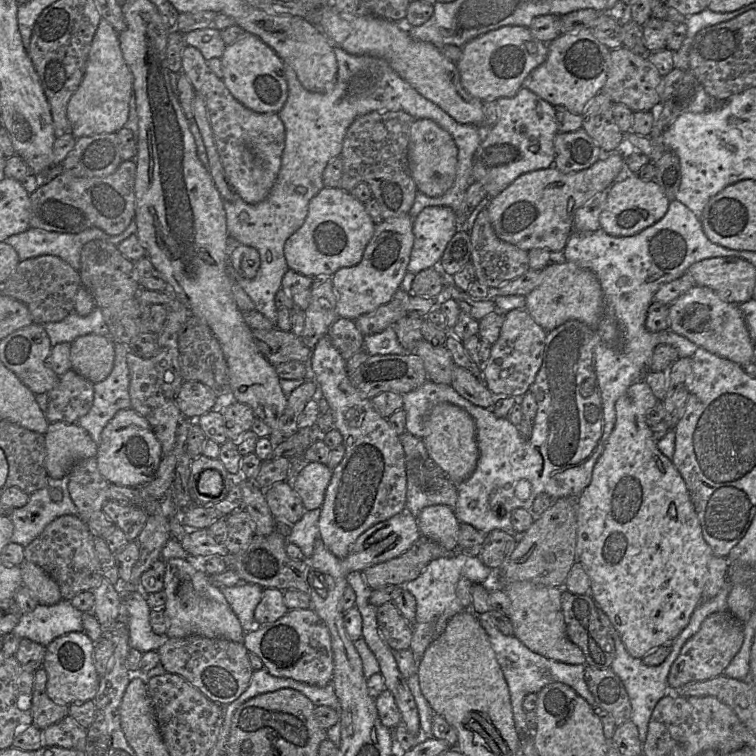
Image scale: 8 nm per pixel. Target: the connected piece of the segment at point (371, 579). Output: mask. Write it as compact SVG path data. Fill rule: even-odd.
M421 536L403 554L367 568L363 571L363 576L372 590L387 585L402 586L418 578L432 560L450 557L455 553L456 551L447 550L441 544Z

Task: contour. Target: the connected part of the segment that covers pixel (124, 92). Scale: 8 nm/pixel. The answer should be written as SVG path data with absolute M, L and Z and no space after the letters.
M102 18L91 43L81 83L67 105L71 134L77 139L118 132L128 120L132 91L133 75L123 58L118 33Z

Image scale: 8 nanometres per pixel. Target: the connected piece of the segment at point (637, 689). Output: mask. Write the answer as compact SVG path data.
M597 603L596 608L601 622L609 630L614 639L616 645L616 658L614 659L611 668L624 682L632 705L631 720L637 725L639 729L639 738L643 744L646 741L649 722L657 703L670 692L668 676L672 665L679 657L678 652L677 654L671 652L670 655L666 658L666 660L660 665L646 665L643 659L635 658L627 651L621 636L613 626L608 615Z

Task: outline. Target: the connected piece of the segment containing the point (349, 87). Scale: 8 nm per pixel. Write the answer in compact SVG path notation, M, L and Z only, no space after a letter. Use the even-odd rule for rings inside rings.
M336 45L334 51L338 63L337 79L333 88L324 93L306 90L294 69L289 64L284 64L288 97L278 114L285 126L285 147L280 171L267 197L257 204L248 204L238 195L232 200L223 200L228 235L240 244L258 250L261 261L258 272L252 279L241 277L232 266L230 257L227 271L252 299L255 310L263 314L275 327L278 318L275 295L282 287L282 278L289 269L284 255L284 244L303 225L310 200L324 188L323 171L331 159L341 155L346 132L356 118L373 111L404 111L415 119L434 121L454 139L458 149L454 184L440 197L429 197L418 191L409 212L412 218L416 218L428 206L450 207L456 213L468 187L474 182L473 158L482 141L481 126L456 122L438 105L404 81L385 59L370 55L352 55Z

